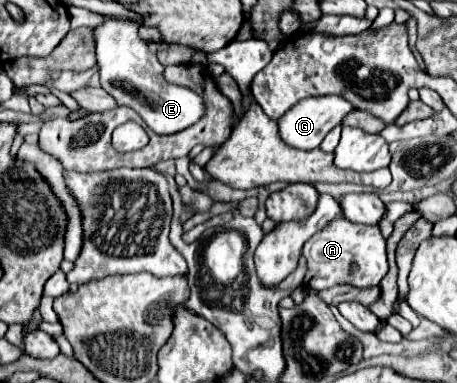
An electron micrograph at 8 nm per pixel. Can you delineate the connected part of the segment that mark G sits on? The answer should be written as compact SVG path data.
M317 96L317 98L305 98L301 102L297 102L289 112L285 112L279 120L279 134L281 138L293 146L293 148L303 148L303 150L311 150L317 148L323 138L343 120L345 114L349 114L353 110L353 106L349 102L345 102L339 96Z

